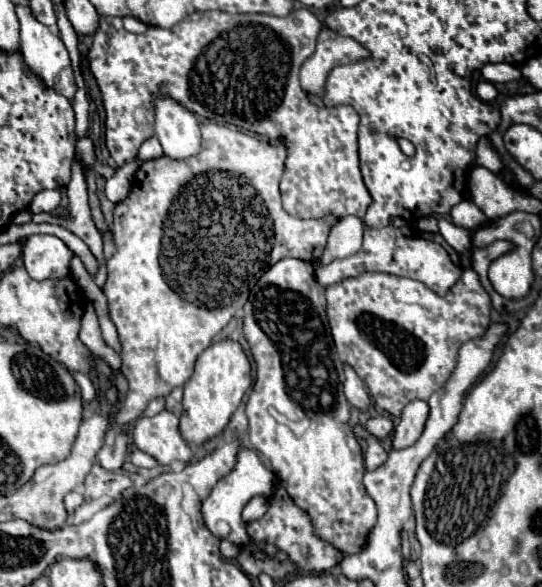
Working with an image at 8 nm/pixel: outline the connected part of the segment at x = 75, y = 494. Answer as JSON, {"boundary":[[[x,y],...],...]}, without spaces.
{"boundary":[[[73,490],[73,492],[69,492],[69,494],[65,496],[65,508],[67,508],[69,514],[75,512],[75,508],[81,506],[81,504],[83,504],[83,496],[81,496],[79,490]]]}

